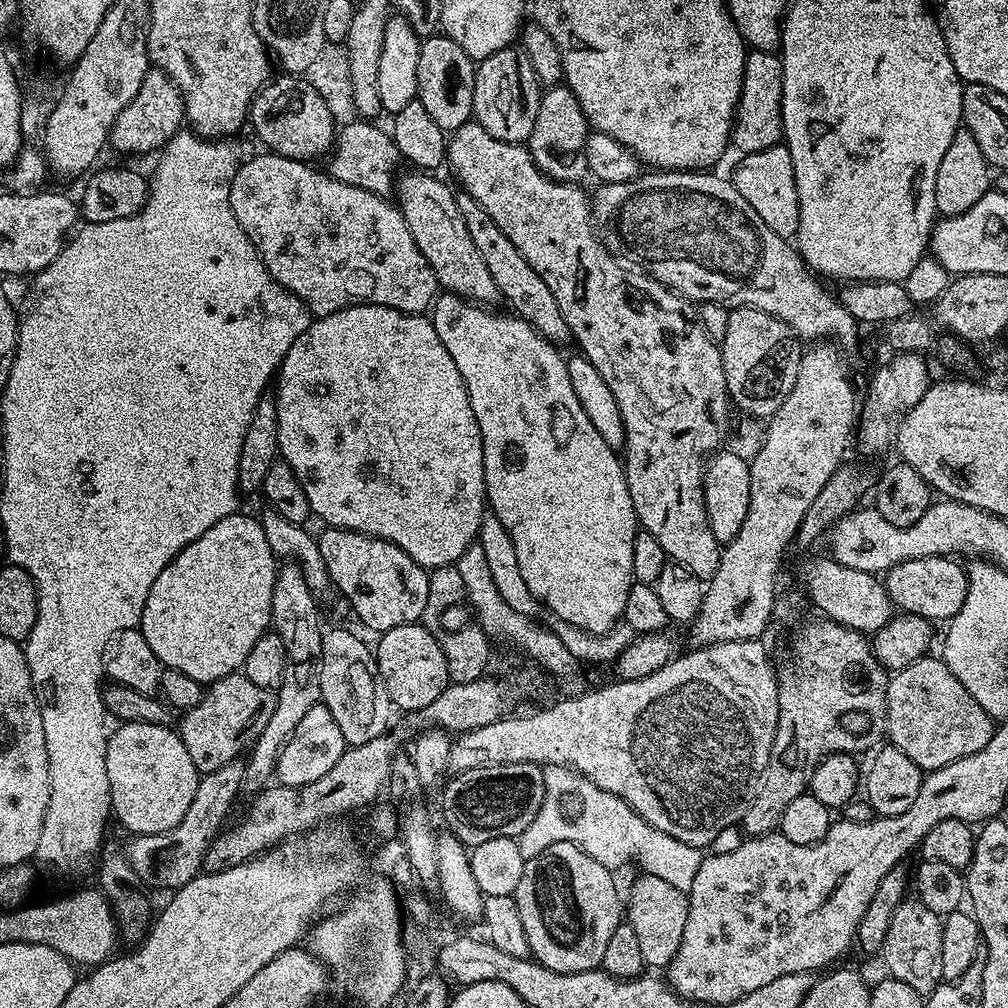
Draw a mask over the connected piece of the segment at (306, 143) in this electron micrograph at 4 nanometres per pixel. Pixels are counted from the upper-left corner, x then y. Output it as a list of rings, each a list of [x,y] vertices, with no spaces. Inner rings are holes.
[[[280,74],[276,84],[275,80],[265,84],[252,99],[250,109],[250,128],[252,124],[257,138],[268,147],[265,149],[277,156],[305,162],[331,153],[338,127],[322,95],[310,82],[296,74]]]

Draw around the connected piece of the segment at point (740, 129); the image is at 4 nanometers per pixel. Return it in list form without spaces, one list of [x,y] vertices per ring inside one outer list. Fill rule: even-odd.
[[[749,51],[744,57],[744,77],[736,119],[732,121],[730,141],[737,153],[747,154],[766,150],[781,143],[784,135],[782,98],[784,97],[784,61],[776,52]]]

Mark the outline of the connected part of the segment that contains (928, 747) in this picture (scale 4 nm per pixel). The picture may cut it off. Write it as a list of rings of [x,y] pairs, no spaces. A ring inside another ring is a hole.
[[[923,656],[888,681],[887,739],[891,747],[902,750],[925,773],[958,762],[966,754],[978,754],[990,742],[994,731],[994,722],[986,710],[970,698],[966,686],[950,674],[943,659],[936,657],[935,660],[934,656]]]

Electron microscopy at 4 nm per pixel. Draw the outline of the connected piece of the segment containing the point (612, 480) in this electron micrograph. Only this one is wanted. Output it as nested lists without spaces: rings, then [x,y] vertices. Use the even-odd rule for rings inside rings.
[[[444,292],[437,295],[431,309],[430,319],[434,330],[438,330],[438,338],[442,338],[442,346],[446,346],[446,350],[450,350],[450,358],[454,358],[454,366],[458,366],[458,374],[462,374],[462,378],[466,382],[466,390],[470,398],[470,410],[474,410],[474,418],[478,418],[478,430],[482,434],[482,450],[484,451],[484,494],[486,497],[487,507],[502,522],[502,526],[506,526],[506,530],[510,534],[510,538],[514,542],[514,554],[518,554],[518,570],[522,570],[522,578],[526,581],[526,590],[530,590],[530,594],[541,605],[548,604],[548,608],[553,612],[556,620],[564,620],[567,624],[578,626],[587,632],[609,632],[615,624],[621,623],[624,611],[626,610],[626,594],[630,594],[630,586],[634,583],[632,578],[632,567],[634,566],[634,538],[638,531],[638,521],[636,519],[636,511],[630,502],[630,490],[626,486],[626,478],[624,477],[624,466],[621,457],[618,455],[617,449],[606,444],[601,434],[598,434],[594,425],[587,417],[586,411],[582,408],[582,403],[578,402],[578,397],[574,394],[574,387],[570,384],[570,375],[567,374],[567,359],[562,355],[561,349],[557,345],[552,344],[546,337],[538,335],[538,333],[529,326],[525,320],[521,320],[515,314],[507,314],[508,316],[495,316],[492,310],[481,306],[479,303],[473,302],[471,299],[455,296],[453,292]]]

